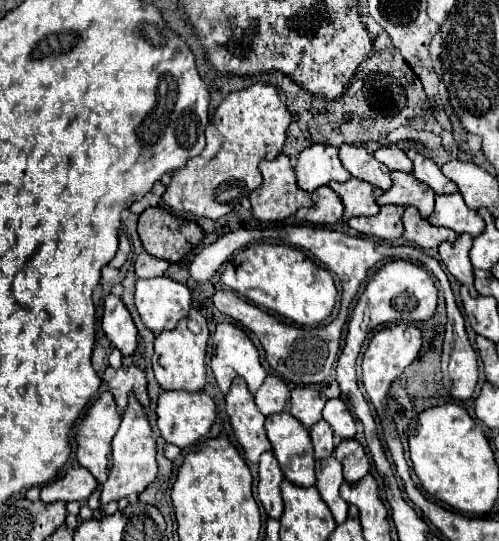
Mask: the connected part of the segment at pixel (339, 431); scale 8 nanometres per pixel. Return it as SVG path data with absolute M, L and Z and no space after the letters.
M328 399L324 407L324 419L340 439L352 439L356 435L356 423L342 399Z

